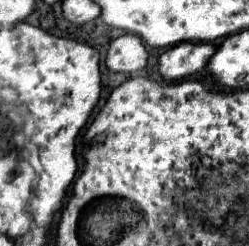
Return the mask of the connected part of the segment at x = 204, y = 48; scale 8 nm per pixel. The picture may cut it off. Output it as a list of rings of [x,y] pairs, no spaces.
[[[182,43],[164,51],[158,59],[158,71],[164,81],[182,81],[204,69],[210,53],[216,47],[212,43]]]

